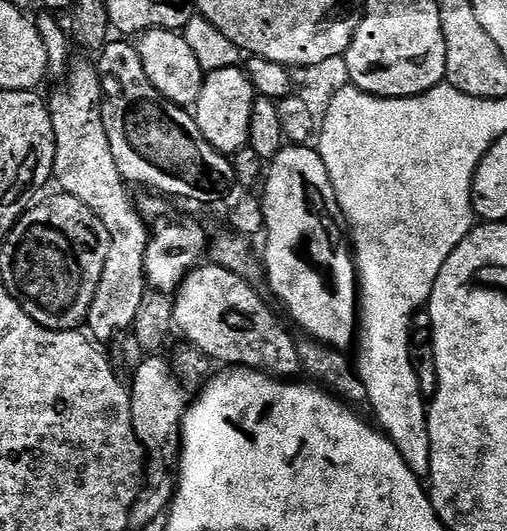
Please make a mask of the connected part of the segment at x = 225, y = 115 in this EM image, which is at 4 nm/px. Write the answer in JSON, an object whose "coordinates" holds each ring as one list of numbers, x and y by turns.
{"coordinates":[[242,67,213,70,203,77,201,94,193,106,197,130,205,134,205,142,224,156,231,158,235,153,248,147,249,118,253,118,253,102,257,93]]}

